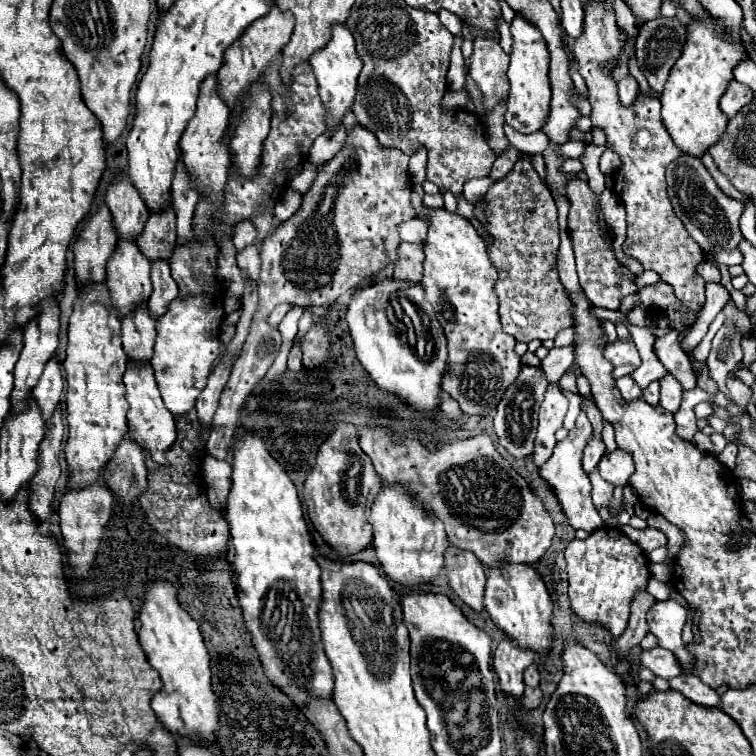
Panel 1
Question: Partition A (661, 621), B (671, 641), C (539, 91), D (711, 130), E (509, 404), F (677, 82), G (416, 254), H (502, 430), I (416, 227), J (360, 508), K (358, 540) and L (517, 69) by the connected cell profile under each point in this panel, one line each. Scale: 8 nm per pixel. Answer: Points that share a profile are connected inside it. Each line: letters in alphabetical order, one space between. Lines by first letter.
A B
C L
D F
E H
G
I
J K

